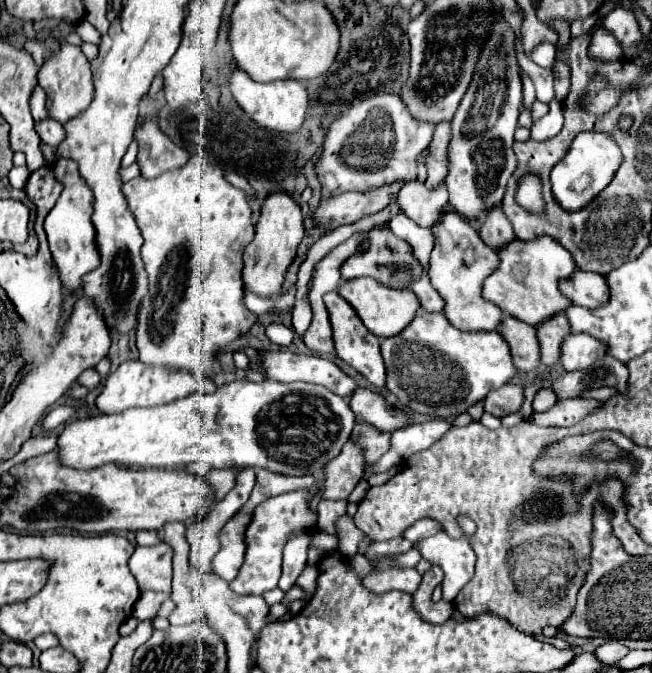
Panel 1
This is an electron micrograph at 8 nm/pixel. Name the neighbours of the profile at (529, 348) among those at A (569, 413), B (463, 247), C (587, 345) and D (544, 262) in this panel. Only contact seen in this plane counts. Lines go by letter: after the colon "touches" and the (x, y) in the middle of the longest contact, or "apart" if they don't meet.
A: apart
B: touches (501, 321)
C: apart
D: touches (520, 319)

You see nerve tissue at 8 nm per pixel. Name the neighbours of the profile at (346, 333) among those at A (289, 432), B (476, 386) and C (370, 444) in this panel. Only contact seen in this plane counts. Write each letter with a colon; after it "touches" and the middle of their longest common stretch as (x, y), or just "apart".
A: apart
B: touches (383, 363)
C: apart

